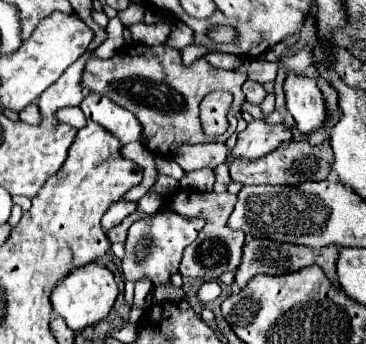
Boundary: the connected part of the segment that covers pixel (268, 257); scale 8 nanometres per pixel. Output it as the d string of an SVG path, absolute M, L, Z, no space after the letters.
M251 239L249 243L245 243L243 247L243 259L241 259L241 265L235 273L235 287L237 289L245 289L245 285L249 283L251 277L259 275L259 273L265 273L265 275L283 275L283 273L293 273L293 271L299 271L307 265L319 265L327 277L337 283L337 271L335 271L335 261L337 261L337 247L331 245L331 247L321 247L321 249L315 249L315 247L303 247L303 245L291 245L291 243L277 243L277 241L271 241L271 239Z

